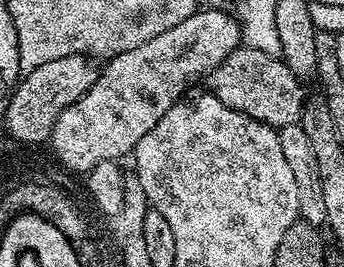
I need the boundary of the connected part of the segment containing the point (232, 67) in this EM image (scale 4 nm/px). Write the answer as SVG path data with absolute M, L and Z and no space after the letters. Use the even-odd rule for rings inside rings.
M234 47L221 64L208 72L208 80L208 91L217 96L219 102L278 130L298 123L301 109L307 103L302 81L286 66L284 59L258 48Z

